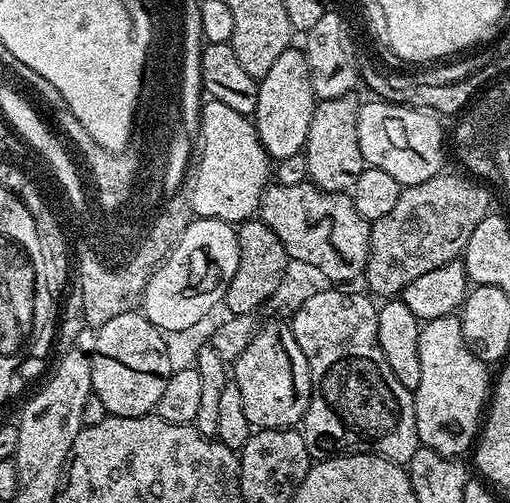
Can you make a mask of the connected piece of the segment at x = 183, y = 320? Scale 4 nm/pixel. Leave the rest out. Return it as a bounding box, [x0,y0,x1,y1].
[141,218,239,333]

